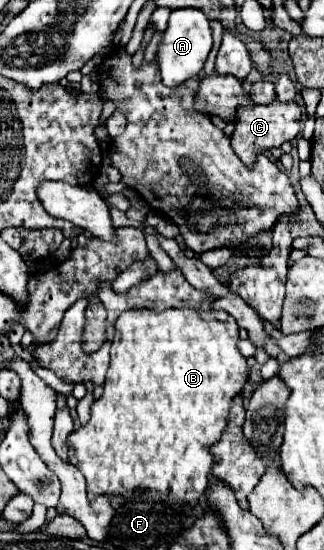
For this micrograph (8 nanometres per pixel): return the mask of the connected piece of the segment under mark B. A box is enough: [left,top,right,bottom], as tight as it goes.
[68,309,248,513]

